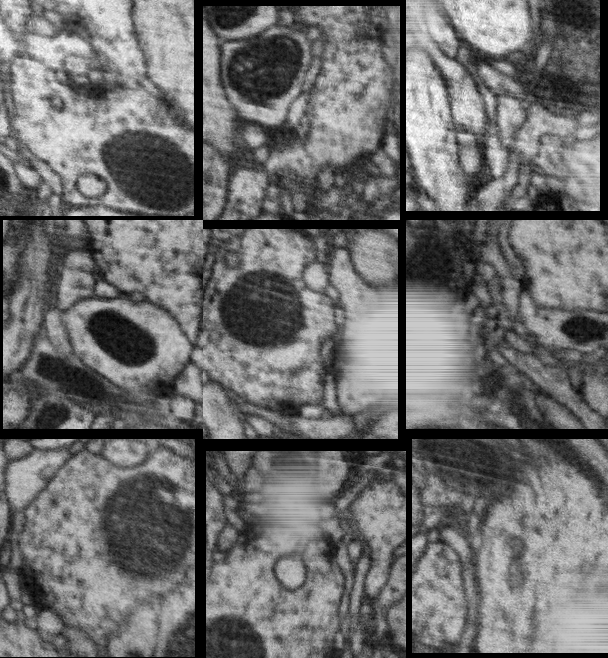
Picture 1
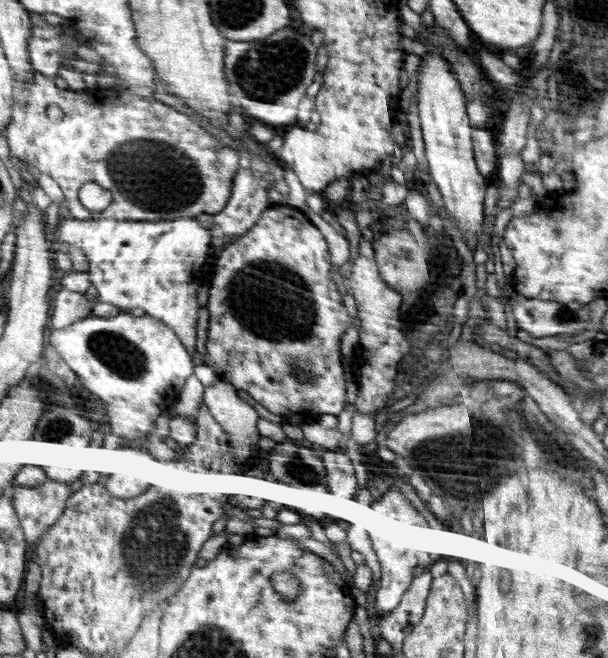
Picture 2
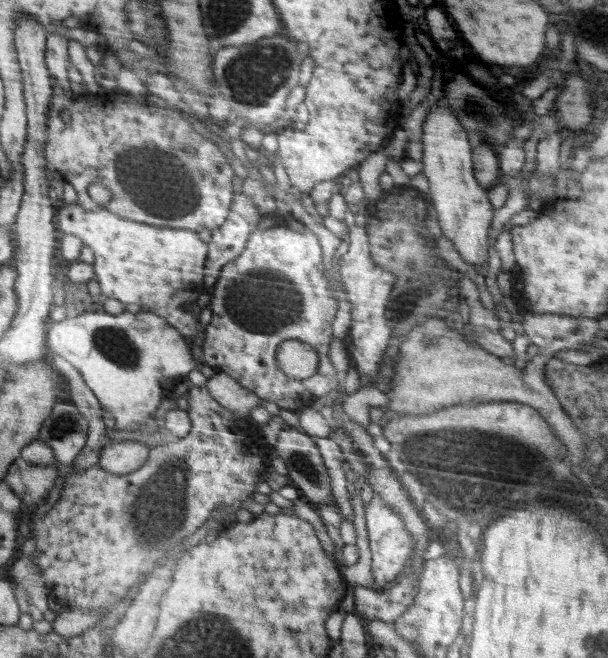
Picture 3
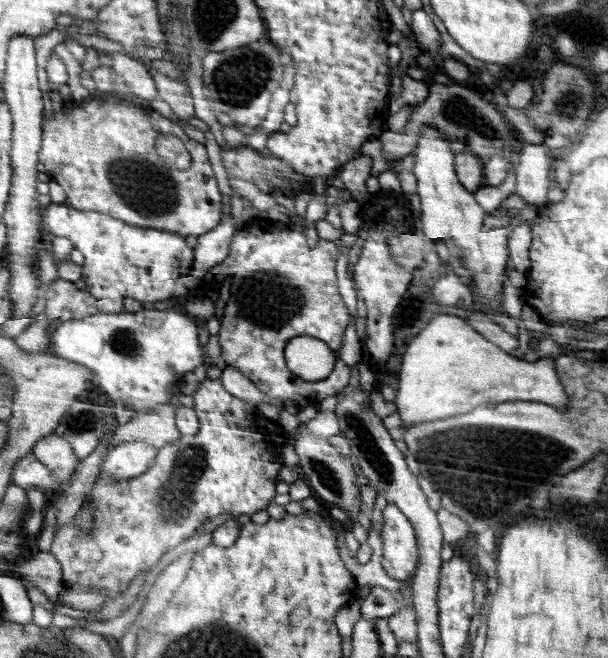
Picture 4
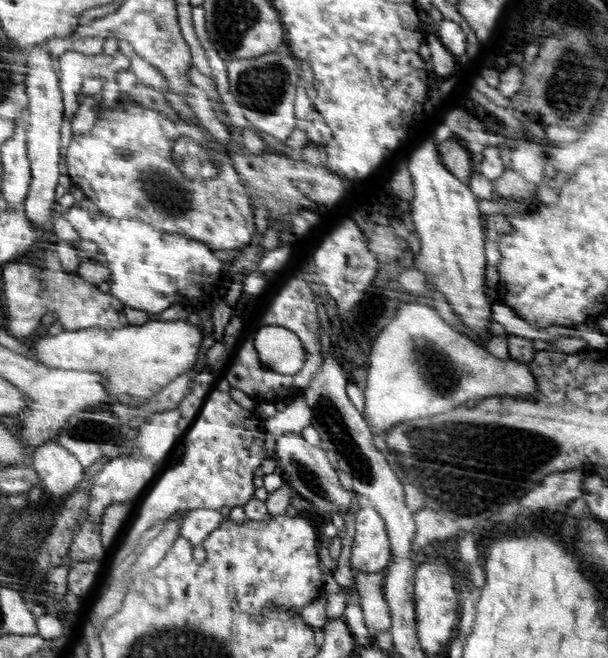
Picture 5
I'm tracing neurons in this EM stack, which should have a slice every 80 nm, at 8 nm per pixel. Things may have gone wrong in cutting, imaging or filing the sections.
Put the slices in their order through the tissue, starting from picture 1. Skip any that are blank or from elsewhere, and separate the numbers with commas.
1, 2, 3, 4, 5

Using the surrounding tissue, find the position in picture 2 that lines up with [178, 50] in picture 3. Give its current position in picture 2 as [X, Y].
[180, 47]

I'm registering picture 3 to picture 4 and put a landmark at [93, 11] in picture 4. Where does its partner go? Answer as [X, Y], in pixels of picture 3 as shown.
[106, 9]

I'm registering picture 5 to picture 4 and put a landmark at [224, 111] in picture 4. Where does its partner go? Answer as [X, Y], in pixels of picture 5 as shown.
[249, 117]

